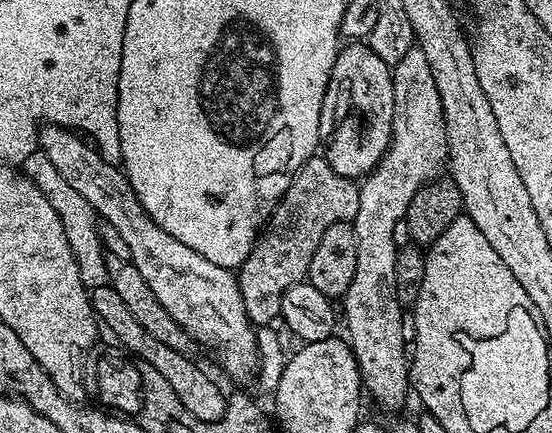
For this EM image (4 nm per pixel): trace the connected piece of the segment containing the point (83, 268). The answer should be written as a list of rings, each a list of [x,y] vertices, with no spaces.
[[[34,151],[31,155],[27,155],[27,159],[21,161],[20,168],[25,176],[33,180],[35,185],[43,191],[43,195],[47,195],[48,201],[60,215],[63,231],[67,231],[67,243],[71,243],[71,255],[75,255],[75,263],[79,267],[79,275],[85,286],[92,290],[100,285],[108,285],[109,272],[105,262],[107,250],[105,242],[101,239],[97,210],[93,209],[91,203],[87,203],[87,199],[83,199],[67,184],[67,181],[52,166],[51,159],[47,159],[45,153]]]

